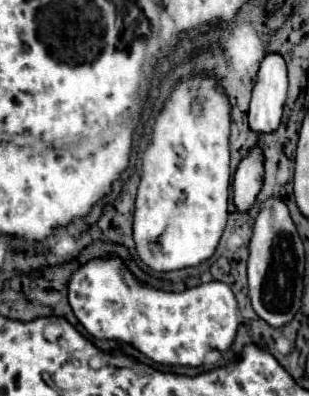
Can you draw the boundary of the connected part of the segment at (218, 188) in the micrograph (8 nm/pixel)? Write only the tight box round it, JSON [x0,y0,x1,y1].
[134,79,230,273]

